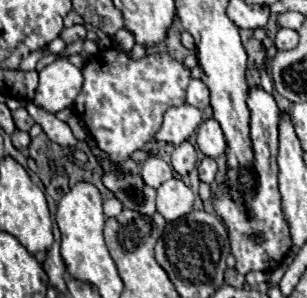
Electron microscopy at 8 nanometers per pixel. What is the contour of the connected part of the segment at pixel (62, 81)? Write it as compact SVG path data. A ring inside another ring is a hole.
M58 58L40 72L40 84L36 88L34 104L46 112L56 114L74 104L82 88L82 72L70 60Z

